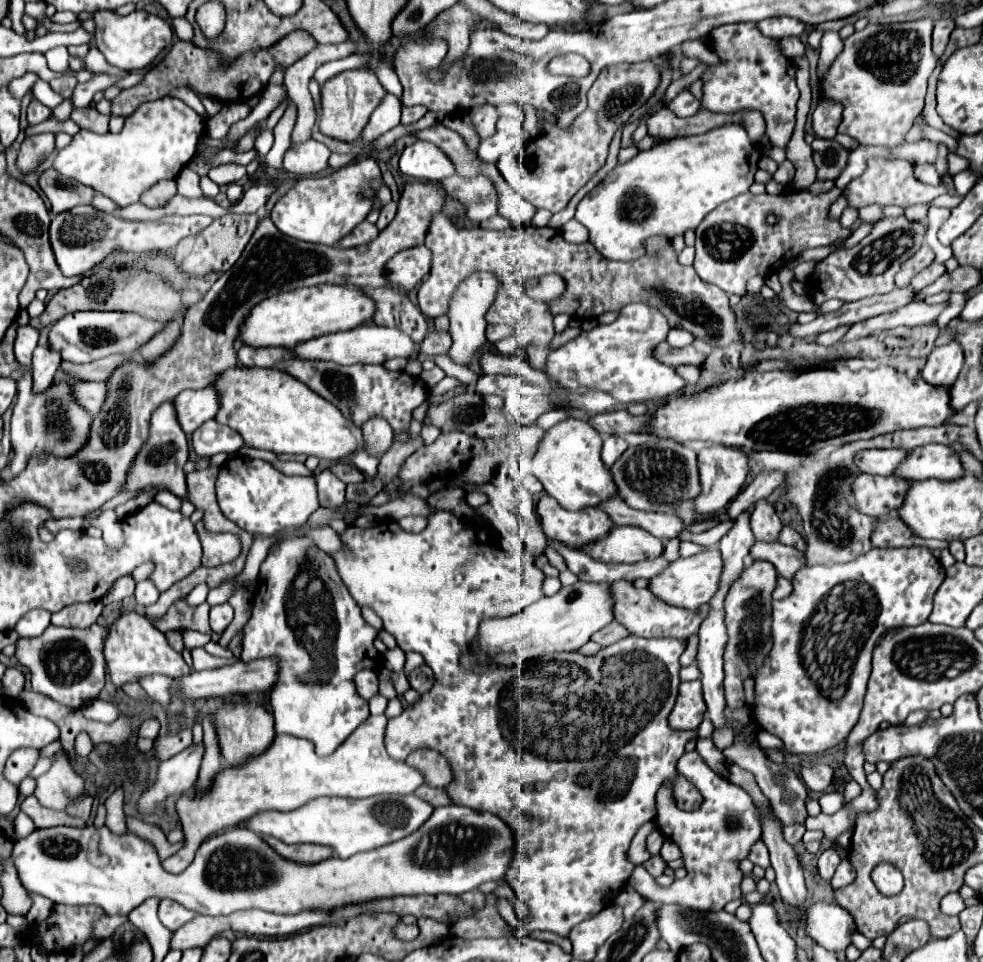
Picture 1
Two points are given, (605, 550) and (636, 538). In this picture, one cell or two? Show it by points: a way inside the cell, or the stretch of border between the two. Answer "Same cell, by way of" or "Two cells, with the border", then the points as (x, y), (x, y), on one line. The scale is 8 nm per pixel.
Same cell, by way of (620, 542)

